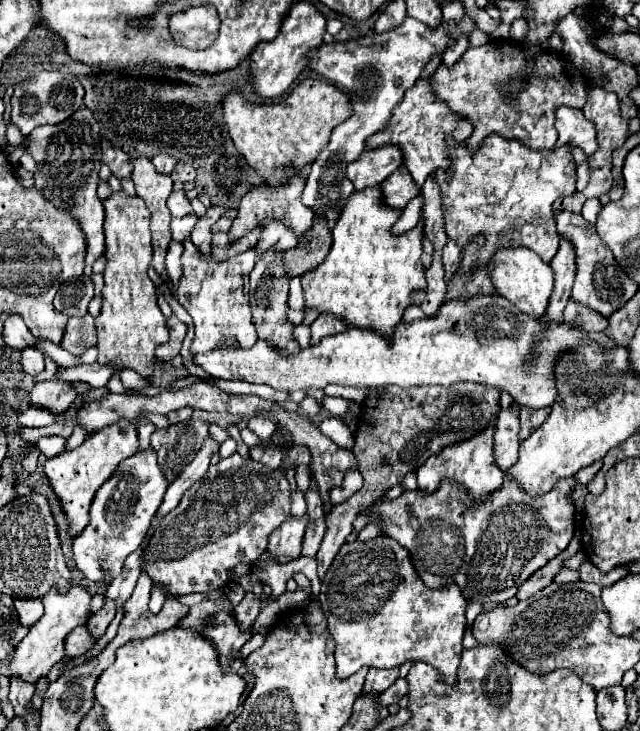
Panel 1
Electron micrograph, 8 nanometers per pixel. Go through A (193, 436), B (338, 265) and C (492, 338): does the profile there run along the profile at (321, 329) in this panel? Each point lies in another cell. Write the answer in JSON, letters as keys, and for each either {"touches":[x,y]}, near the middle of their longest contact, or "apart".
{"A":"apart","B":{"touches":[336,316]},"C":{"touches":[331,334]}}

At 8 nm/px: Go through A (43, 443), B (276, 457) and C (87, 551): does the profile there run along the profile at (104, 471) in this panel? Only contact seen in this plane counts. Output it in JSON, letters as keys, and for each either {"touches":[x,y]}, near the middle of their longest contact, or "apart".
{"A":{"touches":[55,454]},"B":"apart","C":{"touches":[99,488]}}

